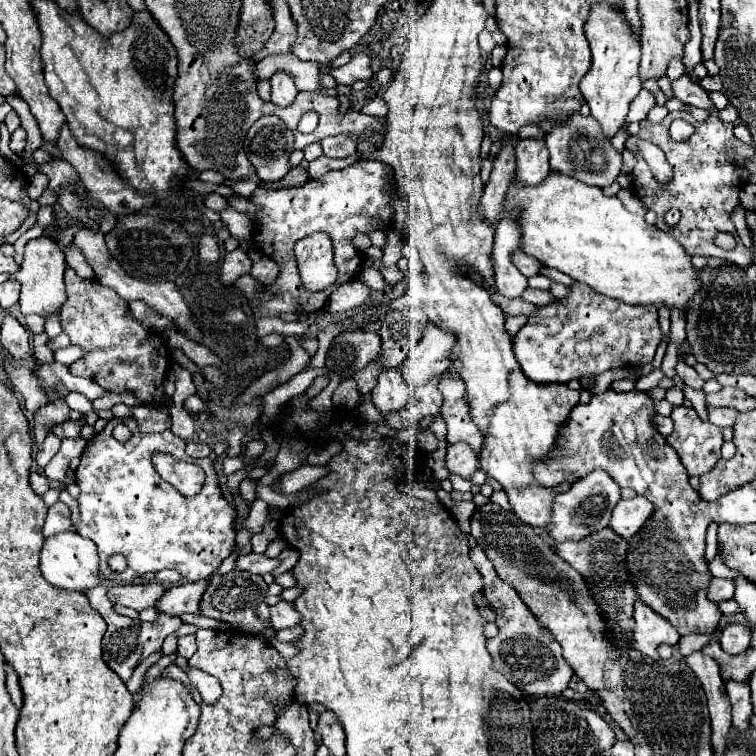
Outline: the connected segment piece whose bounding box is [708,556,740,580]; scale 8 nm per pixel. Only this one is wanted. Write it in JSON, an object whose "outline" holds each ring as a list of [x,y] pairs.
{"outline":[[[716,556],[710,564],[708,564],[708,568],[710,568],[710,572],[714,574],[714,576],[720,576],[720,578],[730,578],[730,580],[734,580],[736,576],[740,576],[738,572],[734,572],[734,570],[730,570],[726,564],[722,564],[720,562],[722,558],[720,556]]]}

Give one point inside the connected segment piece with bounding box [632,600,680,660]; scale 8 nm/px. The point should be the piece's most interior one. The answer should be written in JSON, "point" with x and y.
{"point":[650,630]}

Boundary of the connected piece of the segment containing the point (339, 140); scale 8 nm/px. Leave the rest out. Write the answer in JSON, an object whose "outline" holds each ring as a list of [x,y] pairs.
{"outline":[[[348,134],[324,138],[320,144],[324,148],[324,154],[330,156],[330,158],[346,158],[346,156],[352,156],[356,152],[356,146],[358,146],[358,142],[352,136],[348,136]]]}

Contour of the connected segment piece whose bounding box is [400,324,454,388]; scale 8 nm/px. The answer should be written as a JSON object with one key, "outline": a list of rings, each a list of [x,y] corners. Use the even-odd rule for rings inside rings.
{"outline":[[[430,324],[420,344],[402,362],[400,366],[402,378],[412,388],[418,388],[424,386],[432,376],[442,374],[448,368],[452,370],[452,362],[450,362],[452,346],[454,346],[452,334]]]}

